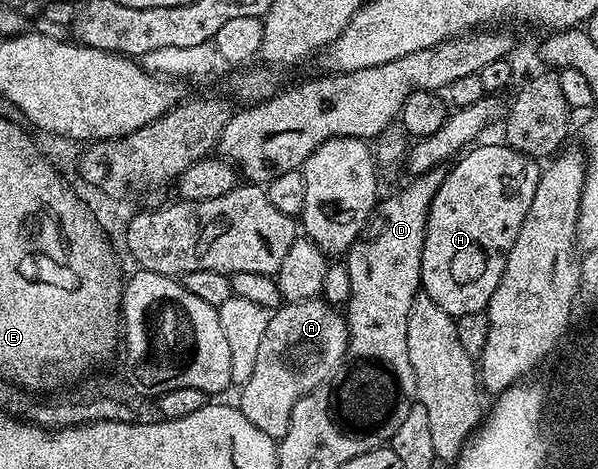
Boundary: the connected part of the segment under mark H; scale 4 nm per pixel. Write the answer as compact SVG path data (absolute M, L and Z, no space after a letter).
M480 145L467 149L453 163L455 166L450 166L446 170L446 179L440 184L430 205L424 236L421 289L455 320L465 314L483 313L490 302L492 292L496 292L496 284L500 284L508 252L516 240L516 235L520 233L520 224L524 224L524 216L528 216L532 196L536 196L536 184L540 173L539 163L535 159L516 152L508 145Z

